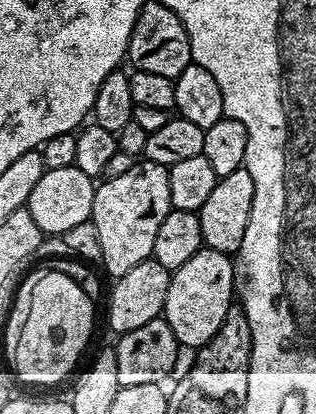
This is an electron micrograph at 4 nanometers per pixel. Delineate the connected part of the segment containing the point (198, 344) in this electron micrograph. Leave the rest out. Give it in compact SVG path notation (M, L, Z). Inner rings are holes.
M202 247L185 266L171 272L169 290L162 315L184 349L198 350L214 340L225 322L225 314L233 306L235 266L232 257L209 247Z

